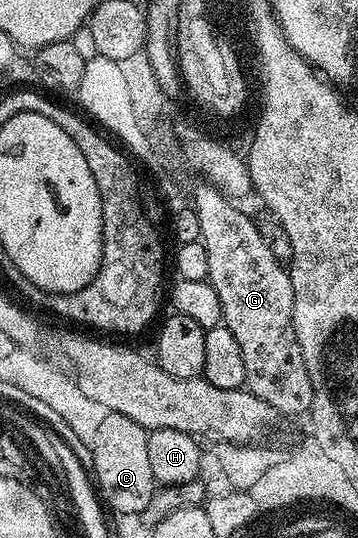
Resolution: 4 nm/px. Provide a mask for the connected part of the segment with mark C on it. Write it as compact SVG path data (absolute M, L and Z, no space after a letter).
M117 412L107 413L94 433L90 445L90 472L100 500L120 516L139 517L146 506L150 506L150 498L154 498L156 493L158 485L154 470L150 470L150 457L146 447L148 434L148 429L138 426L134 418L126 418L126 414Z

